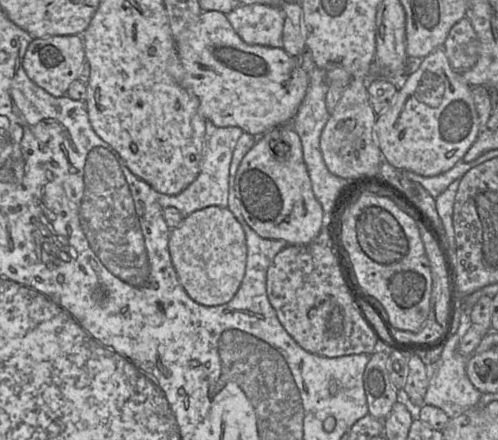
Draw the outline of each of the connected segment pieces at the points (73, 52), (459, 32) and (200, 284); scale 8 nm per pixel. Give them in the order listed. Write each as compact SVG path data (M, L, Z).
M48 36L32 39L23 56L22 67L28 78L38 87L54 97L62 97L66 95L70 85L78 79L85 62L81 36Z
M467 18L461 19L451 28L442 49L450 66L458 73L471 69L477 63L480 43Z
M210 206L186 216L180 226L175 229L171 229L170 252L180 283L187 295L195 302L204 306L218 306L226 304L233 299L239 290L246 268L247 247L244 231L228 207Z

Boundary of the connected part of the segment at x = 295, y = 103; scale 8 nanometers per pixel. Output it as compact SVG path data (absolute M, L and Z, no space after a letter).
M218 11L202 12L175 44L184 69L185 87L196 97L200 115L215 126L238 127L254 137L288 123L296 115L309 86L309 74L316 65L307 48L304 55L292 57L282 48L248 45L237 35L227 19Z

